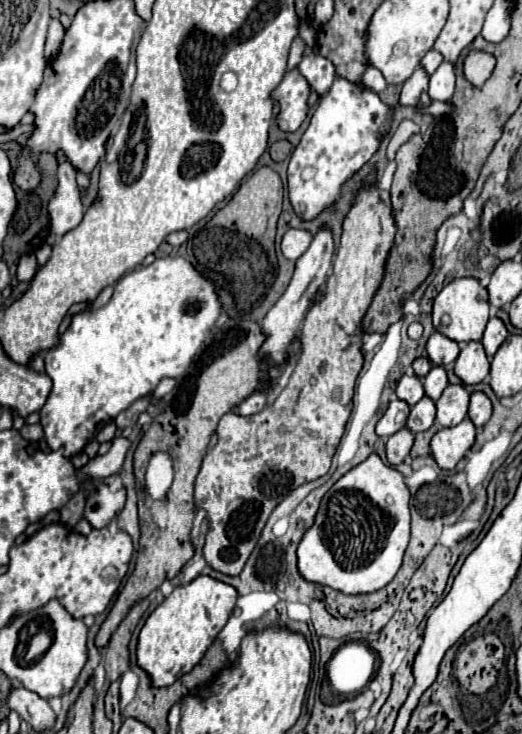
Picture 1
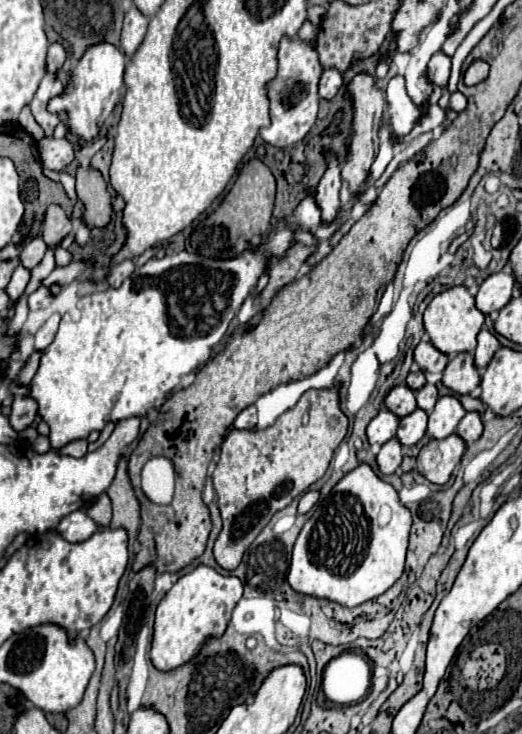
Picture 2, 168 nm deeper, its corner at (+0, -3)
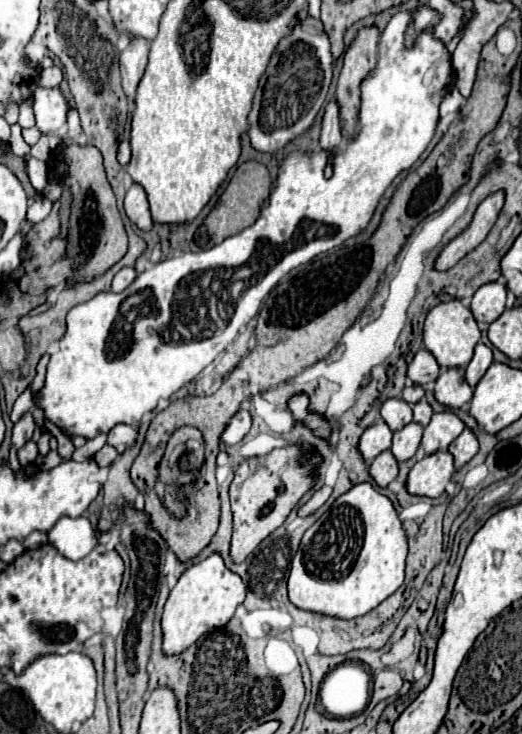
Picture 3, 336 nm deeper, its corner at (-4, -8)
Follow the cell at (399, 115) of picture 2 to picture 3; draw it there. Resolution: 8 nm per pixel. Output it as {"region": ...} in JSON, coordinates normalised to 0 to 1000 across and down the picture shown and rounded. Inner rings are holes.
{"region":[[[784,16],[757,19],[726,54],[722,95],[692,114],[695,142],[688,150],[688,183],[680,193],[665,193],[661,207],[646,204],[638,243],[619,240],[626,207],[561,207],[542,218],[515,278],[500,286],[500,294],[485,308],[427,327],[404,341],[354,343],[308,354],[262,373],[255,387],[232,401],[190,398],[174,409],[132,422],[128,452],[113,463],[113,477],[98,482],[82,529],[67,537],[67,550],[82,556],[82,564],[98,578],[132,594],[174,599],[224,578],[266,575],[282,561],[297,559],[305,545],[324,545],[431,477],[458,455],[458,447],[492,428],[504,406],[550,371],[592,357],[607,346],[657,332],[665,324],[684,322],[703,308],[726,270],[753,243],[787,229],[826,193],[841,163],[841,142],[868,114],[864,76],[856,74],[852,60],[833,54],[826,44],[807,44],[795,54],[795,65],[780,68],[772,63],[780,30]],[[239,409],[251,414],[236,417]]]}

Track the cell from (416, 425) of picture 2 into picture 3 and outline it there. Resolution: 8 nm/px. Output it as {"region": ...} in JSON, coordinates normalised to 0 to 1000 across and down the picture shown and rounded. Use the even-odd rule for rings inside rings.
{"region":[[[787,575],[787,578],[780,578],[776,583],[768,583],[753,591],[749,616],[757,619],[757,624],[764,629],[784,627],[799,616],[807,597],[810,597],[810,580],[803,575]]]}

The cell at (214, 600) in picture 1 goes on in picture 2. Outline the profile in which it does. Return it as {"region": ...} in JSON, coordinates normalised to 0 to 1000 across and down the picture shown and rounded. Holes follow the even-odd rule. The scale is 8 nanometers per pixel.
{"region":[[[377,770],[370,778],[347,783],[301,827],[297,862],[289,876],[293,906],[308,914],[320,914],[374,895],[397,868],[420,868],[431,862],[435,849],[443,846],[443,832],[462,813],[462,792],[446,783],[416,781],[408,772]]]}

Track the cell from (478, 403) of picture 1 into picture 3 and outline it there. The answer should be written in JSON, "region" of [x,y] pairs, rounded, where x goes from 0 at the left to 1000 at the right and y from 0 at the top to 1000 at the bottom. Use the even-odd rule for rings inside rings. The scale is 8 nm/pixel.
{"region":[[[891,583],[872,599],[868,608],[860,608],[860,616],[872,624],[872,638],[883,638],[891,629],[898,629],[918,616],[918,599],[902,583]]]}

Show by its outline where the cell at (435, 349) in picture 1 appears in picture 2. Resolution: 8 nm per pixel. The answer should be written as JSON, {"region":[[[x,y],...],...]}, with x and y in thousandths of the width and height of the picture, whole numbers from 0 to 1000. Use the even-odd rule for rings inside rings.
{"region":[[[810,459],[807,467],[795,473],[791,489],[807,500],[807,505],[822,508],[845,508],[860,492],[860,486],[849,484],[841,475],[833,475],[818,459]]]}

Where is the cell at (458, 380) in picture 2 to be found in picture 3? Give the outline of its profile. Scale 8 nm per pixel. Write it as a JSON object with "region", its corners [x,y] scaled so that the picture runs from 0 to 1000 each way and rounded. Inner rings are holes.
{"region":[[[856,501],[833,523],[833,542],[860,556],[891,556],[902,548],[906,529],[895,523],[887,501]]]}

